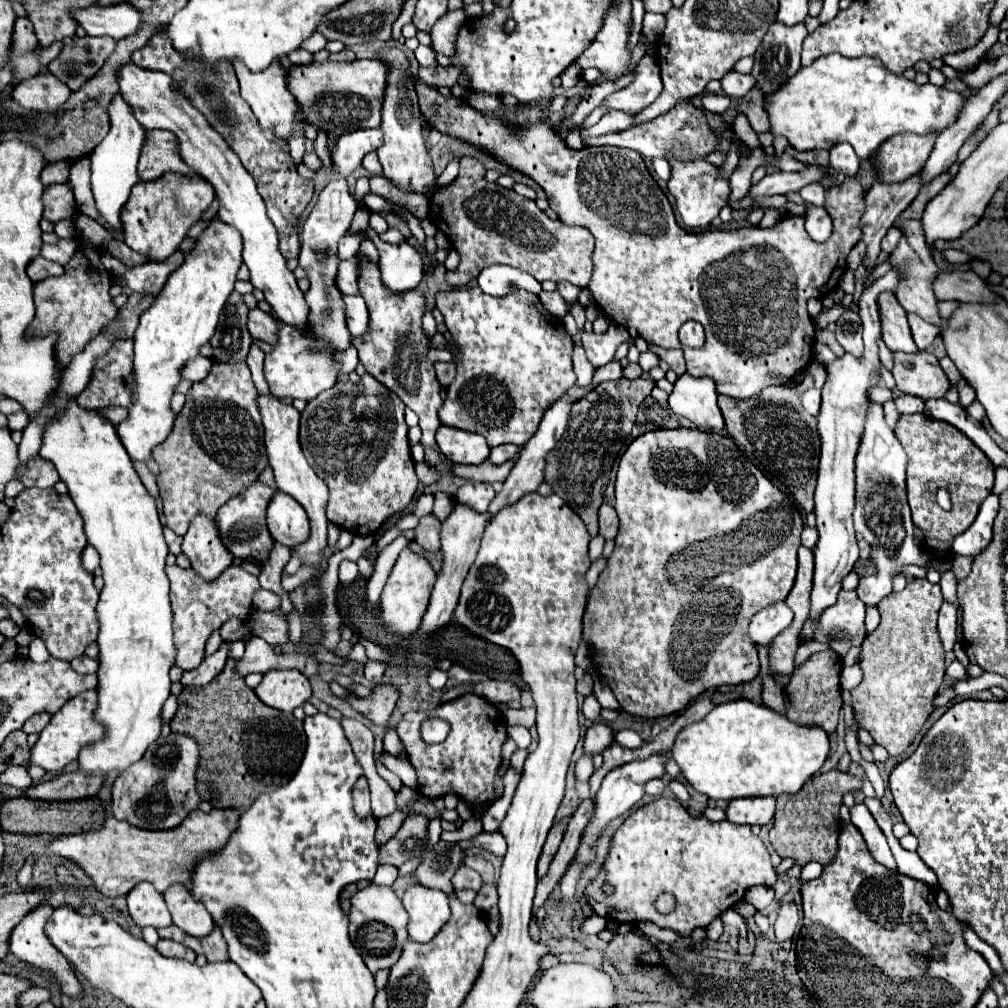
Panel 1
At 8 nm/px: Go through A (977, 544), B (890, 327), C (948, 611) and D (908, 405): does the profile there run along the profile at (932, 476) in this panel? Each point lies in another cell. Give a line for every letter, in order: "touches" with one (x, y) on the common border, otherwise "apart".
A: touches (971, 525)
B: apart
C: apart
D: touches (912, 413)

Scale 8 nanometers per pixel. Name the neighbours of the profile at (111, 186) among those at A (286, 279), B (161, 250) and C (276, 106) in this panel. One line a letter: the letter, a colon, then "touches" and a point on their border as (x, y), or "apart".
A: touches (132, 112)
B: touches (122, 208)
C: apart

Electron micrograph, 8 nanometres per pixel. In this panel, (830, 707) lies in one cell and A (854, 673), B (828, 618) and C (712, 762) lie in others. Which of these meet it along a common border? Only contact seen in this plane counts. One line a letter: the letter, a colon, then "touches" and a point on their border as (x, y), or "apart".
A: touches (839, 678)
B: touches (836, 652)
C: touches (805, 725)

